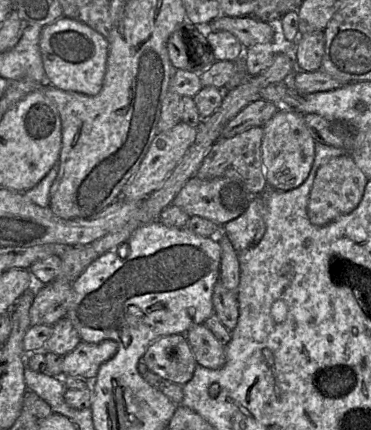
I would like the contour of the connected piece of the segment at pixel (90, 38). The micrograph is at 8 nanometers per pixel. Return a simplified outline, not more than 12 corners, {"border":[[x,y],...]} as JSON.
{"border":[[62,16],[42,28],[49,84],[99,94],[103,35]]}

